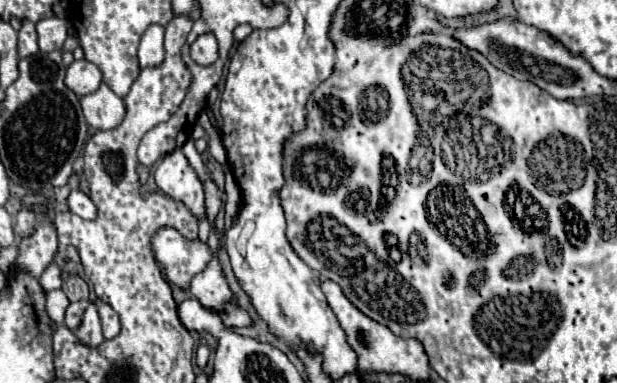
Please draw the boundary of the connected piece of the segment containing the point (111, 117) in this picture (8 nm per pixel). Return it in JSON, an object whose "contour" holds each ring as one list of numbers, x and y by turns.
{"contour":[[101,84,95,92,81,96,79,102,87,124,97,130,111,130,125,118,123,100,111,92,107,84]]}

